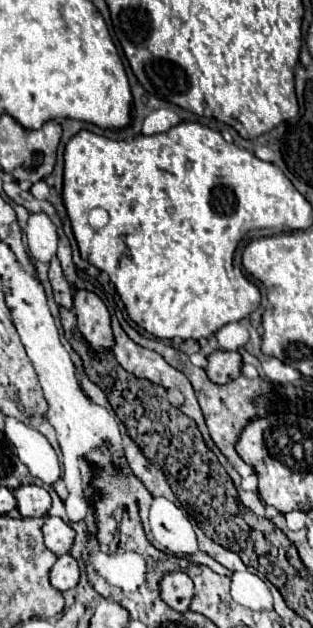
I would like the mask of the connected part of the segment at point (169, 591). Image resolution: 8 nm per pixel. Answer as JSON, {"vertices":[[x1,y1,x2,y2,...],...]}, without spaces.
{"vertices":[[183,572,167,574,161,582,161,598,165,600,165,604,169,604,177,612,189,610,193,594,195,594,195,586,191,578]]}

